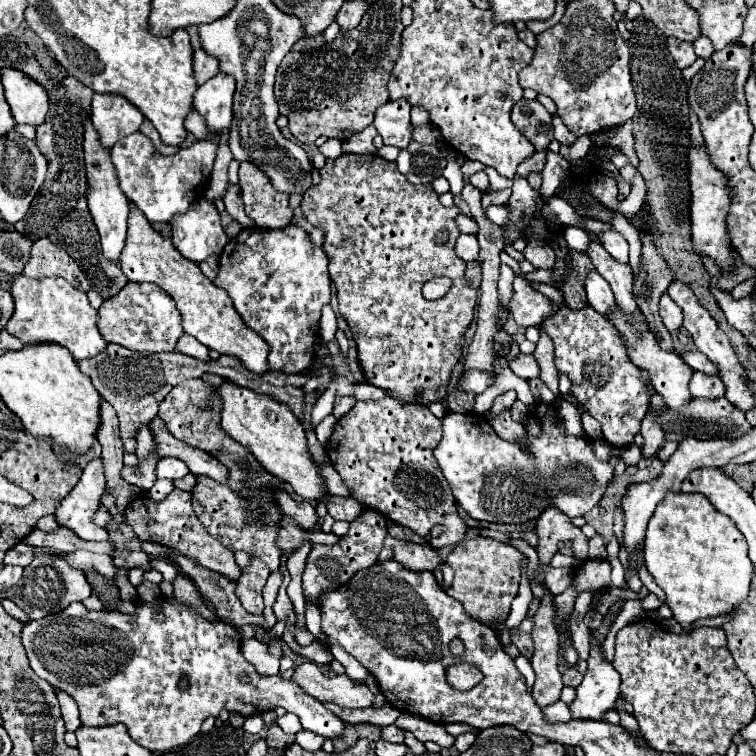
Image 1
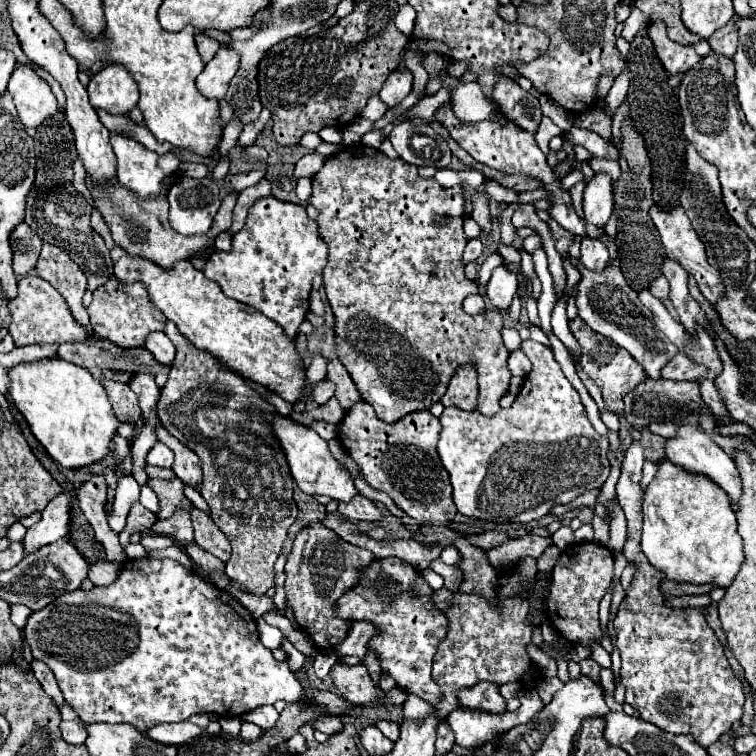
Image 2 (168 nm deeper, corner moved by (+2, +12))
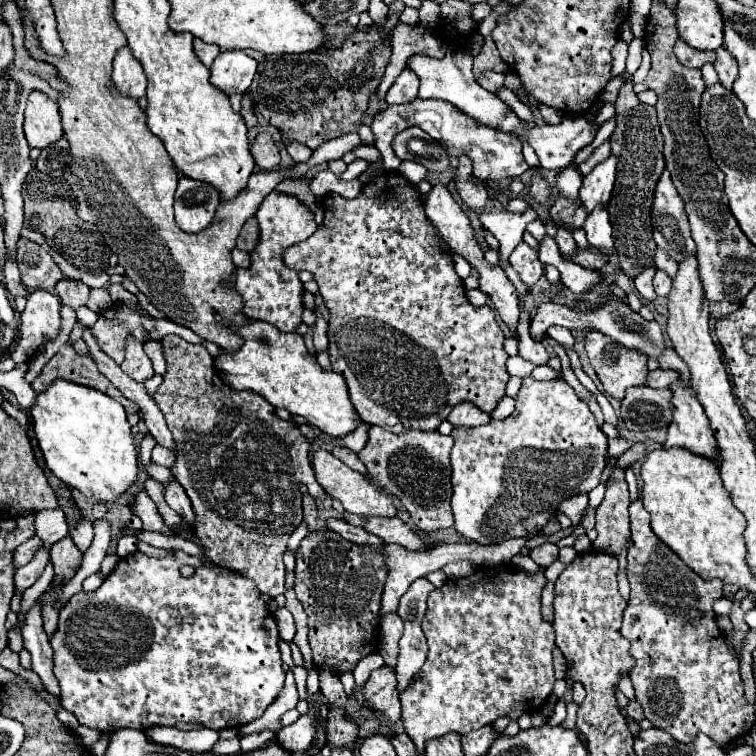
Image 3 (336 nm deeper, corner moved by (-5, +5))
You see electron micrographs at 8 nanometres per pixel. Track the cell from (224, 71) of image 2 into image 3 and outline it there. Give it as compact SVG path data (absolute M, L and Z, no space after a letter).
M222 51L210 67L210 83L228 97L246 93L256 75L256 67L258 63L244 51Z

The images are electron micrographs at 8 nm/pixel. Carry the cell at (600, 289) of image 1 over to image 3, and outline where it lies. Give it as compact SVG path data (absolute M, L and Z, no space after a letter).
M594 209L584 221L584 231L590 247L602 251L604 255L612 253L614 239L612 239L612 225L606 209Z

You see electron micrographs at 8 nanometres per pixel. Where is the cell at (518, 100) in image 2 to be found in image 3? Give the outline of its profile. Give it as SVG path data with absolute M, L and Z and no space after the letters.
M484 71L482 77L478 79L478 83L480 83L484 89L488 89L488 91L498 93L498 91L502 89L502 85L504 85L504 75L502 75L502 73L496 73L496 71Z

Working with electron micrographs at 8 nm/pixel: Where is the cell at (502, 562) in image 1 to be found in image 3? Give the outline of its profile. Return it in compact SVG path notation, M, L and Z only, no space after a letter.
M544 543L536 549L530 551L530 557L540 565L540 567L548 567L558 559L558 547L554 543Z

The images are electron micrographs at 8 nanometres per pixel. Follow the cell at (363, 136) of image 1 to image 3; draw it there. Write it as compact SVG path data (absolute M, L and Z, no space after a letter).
M398 23L398 27L392 31L394 37L394 51L392 51L392 61L386 67L386 73L382 77L382 83L376 91L376 97L384 101L386 91L392 87L394 79L406 69L406 61L410 55L424 53L436 59L442 59L446 55L446 45L438 37L430 33L428 27L410 27L406 23Z

